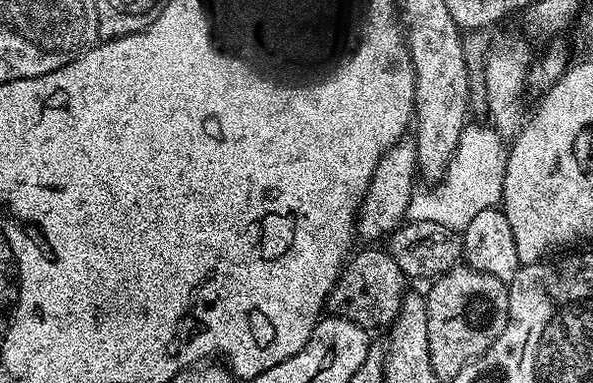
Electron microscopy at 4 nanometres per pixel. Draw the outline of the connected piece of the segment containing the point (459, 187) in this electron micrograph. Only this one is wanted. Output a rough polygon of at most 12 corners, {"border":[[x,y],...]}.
{"border":[[464,127],[443,179],[411,196],[408,221],[462,233],[502,201],[509,148]]}

